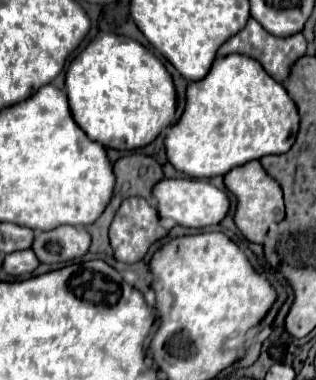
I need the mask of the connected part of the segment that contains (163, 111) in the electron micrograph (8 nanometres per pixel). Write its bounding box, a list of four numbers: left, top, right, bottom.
[64,32,176,150]

